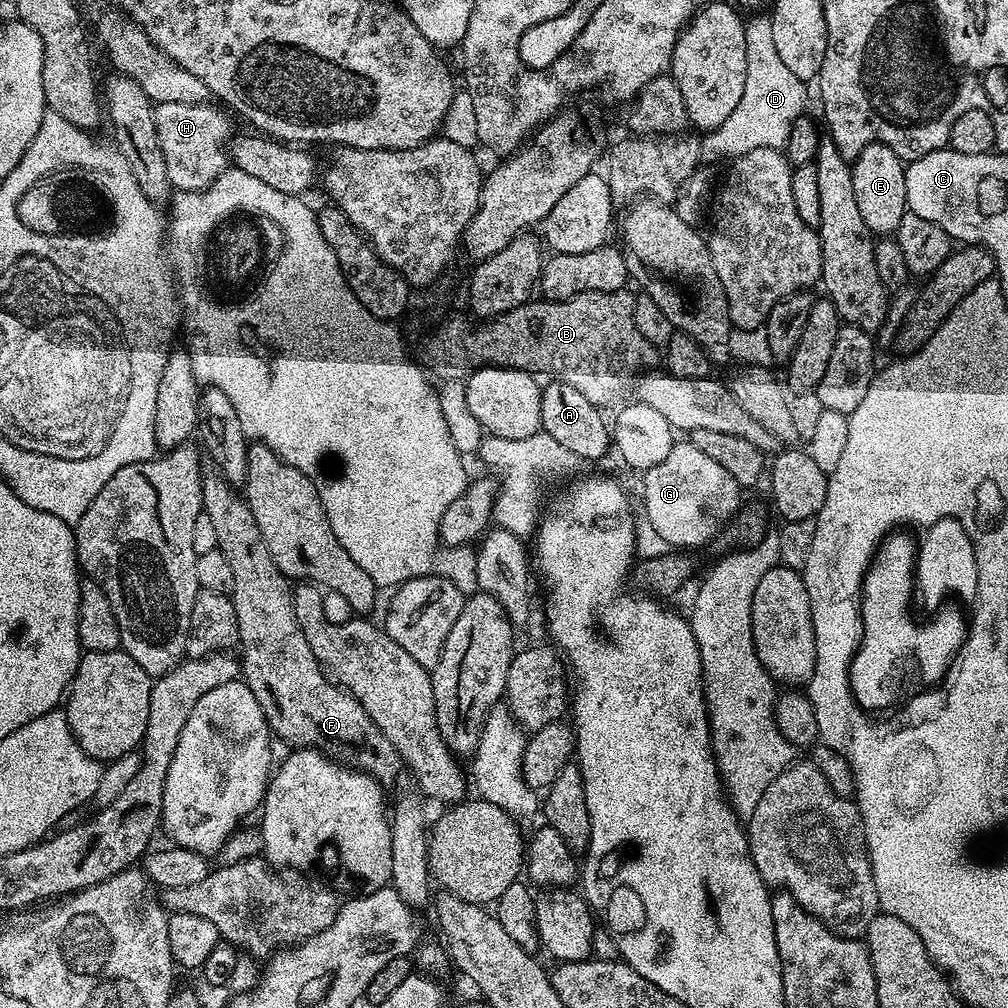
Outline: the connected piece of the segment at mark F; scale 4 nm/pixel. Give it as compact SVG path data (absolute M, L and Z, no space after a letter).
M208 470L202 478L202 502L203 512L210 522L214 522L214 531L218 537L216 547L226 554L226 562L230 562L230 571L234 574L234 590L230 599L236 615L238 644L244 647L242 679L250 686L254 698L258 698L258 706L262 706L266 714L273 737L277 741L285 740L292 744L288 746L293 749L314 748L345 768L354 768L357 772L374 777L382 786L394 783L400 776L400 770L402 772L398 750L390 746L386 734L374 726L370 714L362 710L359 702L340 685L332 683L320 668L318 658L314 658L314 650L310 650L310 642L306 642L306 634L302 634L302 626L298 626L298 618L294 614L293 585L282 574L282 570L278 570L258 530L258 522L254 522L254 514L250 514L248 501L233 485L226 483L219 472Z

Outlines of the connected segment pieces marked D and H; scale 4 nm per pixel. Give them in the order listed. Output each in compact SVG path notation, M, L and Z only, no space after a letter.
M771 19L751 20L745 23L746 30L746 87L742 89L742 99L738 106L722 122L722 126L703 133L700 142L700 158L705 165L715 160L731 161L750 150L759 148L783 149L790 138L790 126L799 116L805 115L804 103L808 100L805 81L798 78L786 67L774 47Z
M166 102L165 104L155 105L154 108L154 126L158 132L158 146L162 150L162 158L166 162L166 174L168 175L169 185L173 189L182 192L200 192L203 188L210 188L212 184L220 177L221 172L229 167L230 160L226 155L226 145L230 140L230 131L228 132L228 120L216 108L211 108L211 103L195 104L194 106L182 106L182 102Z

